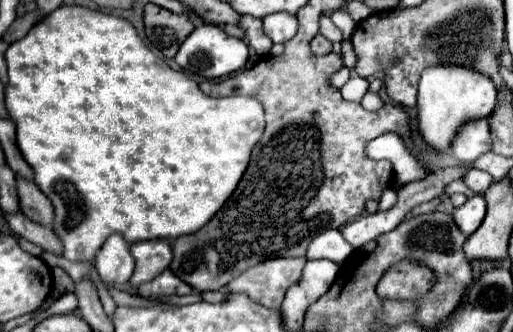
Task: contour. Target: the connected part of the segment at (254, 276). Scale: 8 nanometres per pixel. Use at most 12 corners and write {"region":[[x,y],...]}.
{"region":[[306,257],[262,261],[226,289],[280,309]]}

